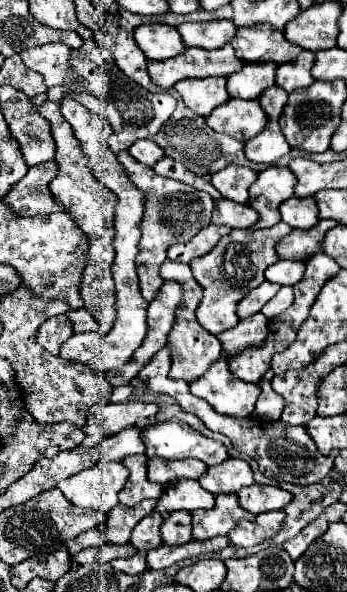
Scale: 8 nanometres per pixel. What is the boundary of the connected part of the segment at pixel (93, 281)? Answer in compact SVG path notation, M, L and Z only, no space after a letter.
M46 99L38 107L38 113L50 123L52 137L56 143L54 161L58 163L58 175L48 185L50 193L56 203L66 207L66 211L70 213L74 223L84 231L84 235L88 239L88 259L86 259L86 267L82 271L80 295L84 299L84 307L90 309L90 313L98 321L98 329L106 333L114 323L114 279L112 279L110 267L112 267L112 261L116 255L114 247L112 247L112 239L114 239L114 213L112 211L116 205L116 195L108 187L100 185L98 179L94 179L94 175L86 163L86 155L82 155L82 149L78 147L78 139L74 139L74 133L70 131L70 123L66 123L62 119L60 103Z

